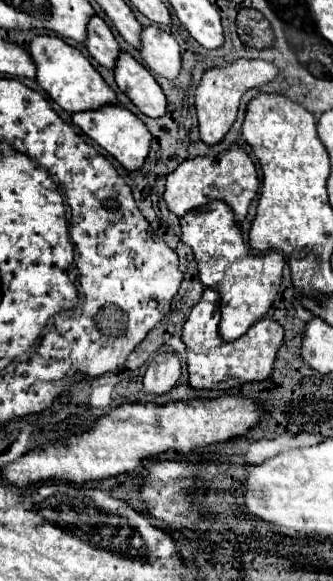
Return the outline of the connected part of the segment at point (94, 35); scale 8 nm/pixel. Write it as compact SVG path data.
M92 16L88 22L88 40L86 40L86 48L90 52L90 56L104 68L114 70L116 66L116 56L122 52L112 30L108 28L108 24L98 18Z

